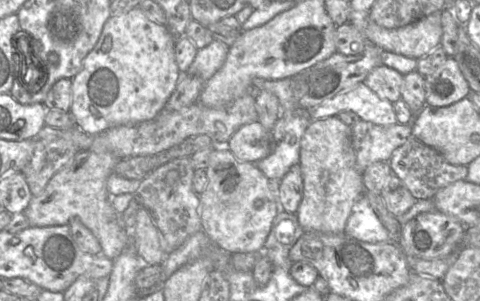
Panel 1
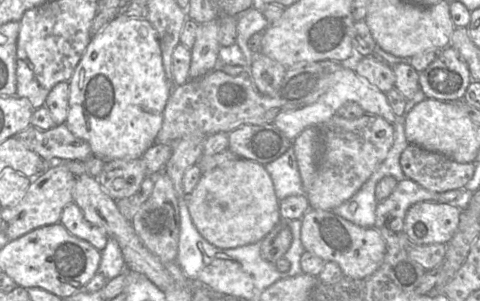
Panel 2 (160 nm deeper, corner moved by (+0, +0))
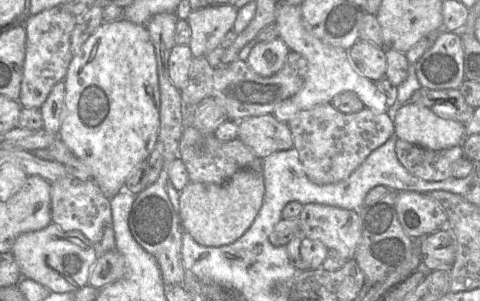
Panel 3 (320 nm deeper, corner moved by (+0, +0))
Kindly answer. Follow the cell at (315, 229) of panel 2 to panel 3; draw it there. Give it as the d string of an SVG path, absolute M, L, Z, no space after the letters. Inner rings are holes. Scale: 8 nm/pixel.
M309 203L303 205L299 220L307 238L336 250L348 260L354 258L361 238L358 211Z

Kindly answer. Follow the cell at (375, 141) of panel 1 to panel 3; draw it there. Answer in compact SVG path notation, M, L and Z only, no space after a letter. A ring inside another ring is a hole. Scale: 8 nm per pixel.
M331 103L298 112L287 122L294 146L308 178L325 185L346 179L378 147L394 135L394 123L387 112L376 114L369 108L342 113Z

